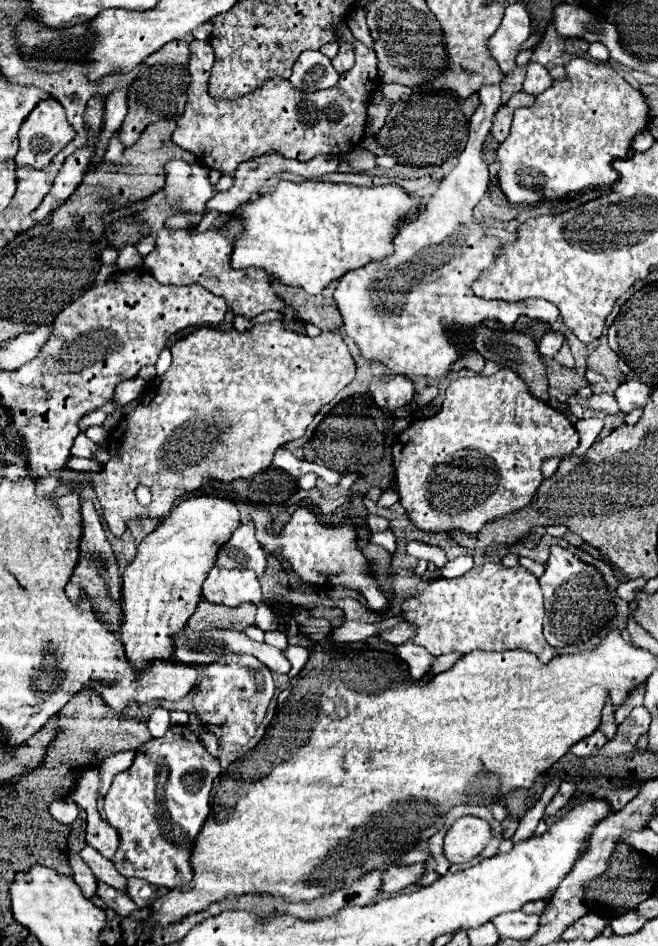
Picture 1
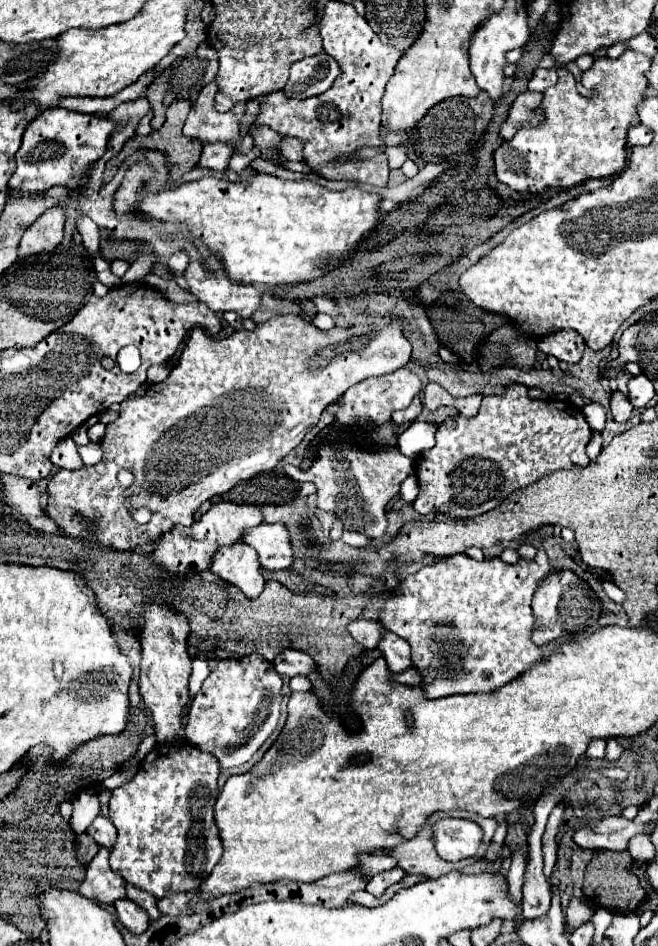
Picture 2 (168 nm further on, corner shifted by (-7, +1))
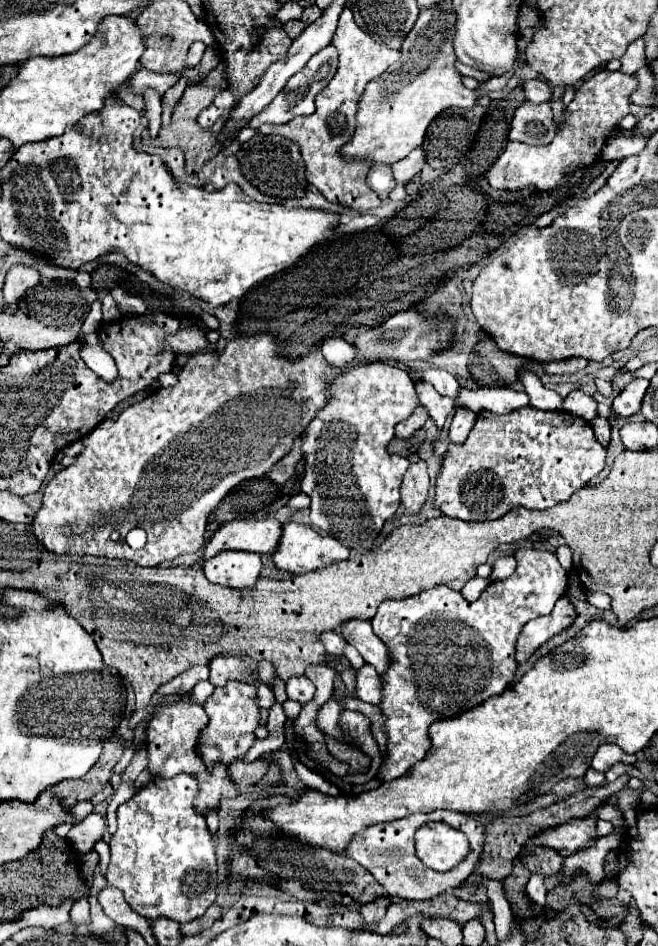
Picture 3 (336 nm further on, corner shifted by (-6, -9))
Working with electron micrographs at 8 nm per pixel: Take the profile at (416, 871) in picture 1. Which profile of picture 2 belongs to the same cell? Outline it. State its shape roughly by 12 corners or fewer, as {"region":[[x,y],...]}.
{"region":[[398,867],[368,881],[366,891],[380,897],[406,873]]}

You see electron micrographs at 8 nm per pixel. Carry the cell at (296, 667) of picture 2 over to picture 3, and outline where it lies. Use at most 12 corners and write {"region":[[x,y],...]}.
{"region":[[305,675],[287,679],[287,697],[307,703],[315,687]]}

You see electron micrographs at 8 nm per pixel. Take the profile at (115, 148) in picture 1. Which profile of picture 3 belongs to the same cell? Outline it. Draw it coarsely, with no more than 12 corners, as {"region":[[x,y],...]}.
{"region":[[145,91],[149,135],[161,129],[161,95]]}

